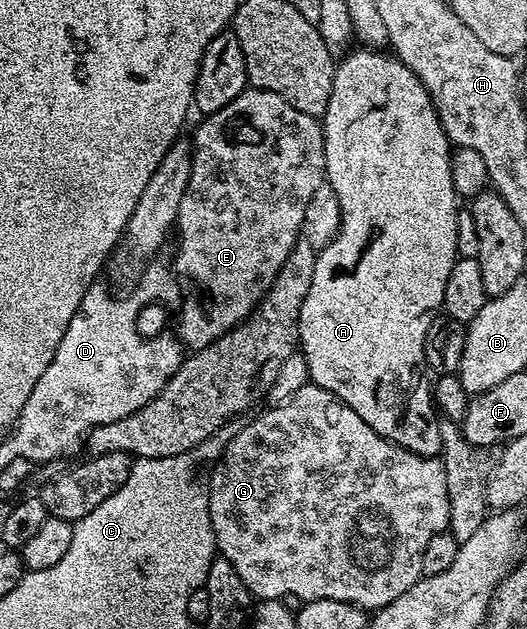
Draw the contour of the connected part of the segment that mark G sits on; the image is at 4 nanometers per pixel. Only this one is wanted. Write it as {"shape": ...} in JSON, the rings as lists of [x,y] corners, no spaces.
{"shape":[[[306,385],[298,389],[285,403],[278,403],[267,408],[257,419],[252,419],[232,440],[224,451],[224,456],[211,468],[211,478],[208,481],[208,497],[210,521],[213,523],[212,537],[217,552],[230,565],[234,565],[234,573],[242,577],[246,589],[252,592],[257,600],[283,600],[286,595],[293,595],[299,601],[309,599],[329,599],[353,603],[354,606],[372,613],[386,606],[394,597],[402,597],[410,585],[414,585],[422,577],[422,552],[425,551],[430,537],[448,530],[450,517],[450,497],[446,491],[446,473],[443,462],[431,455],[419,455],[407,451],[405,447],[384,439],[350,405],[315,385]]]}

